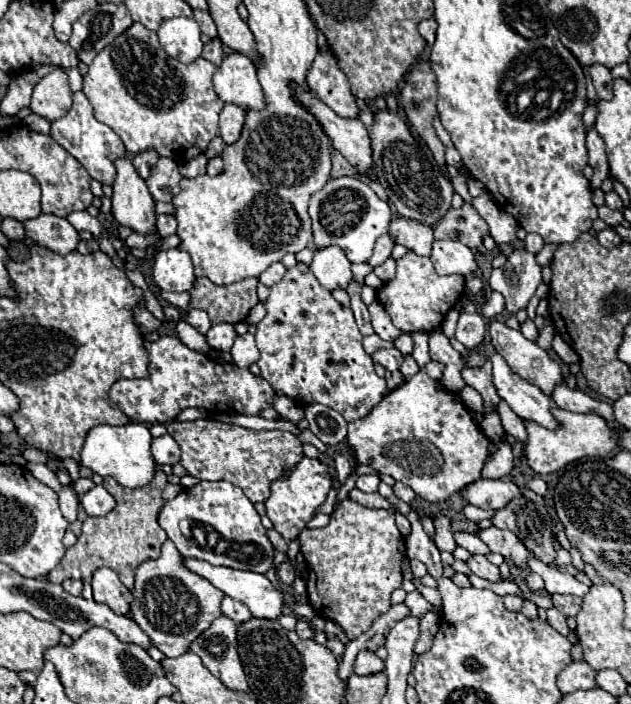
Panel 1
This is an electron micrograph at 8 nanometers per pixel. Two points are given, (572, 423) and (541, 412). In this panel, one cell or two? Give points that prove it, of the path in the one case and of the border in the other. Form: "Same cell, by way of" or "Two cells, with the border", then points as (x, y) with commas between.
Two cells, with the border (524, 421), (536, 422), (539, 426), (547, 428), (547, 430), (558, 430), (562, 427), (562, 424), (555, 418), (554, 413), (551, 412), (553, 404)

